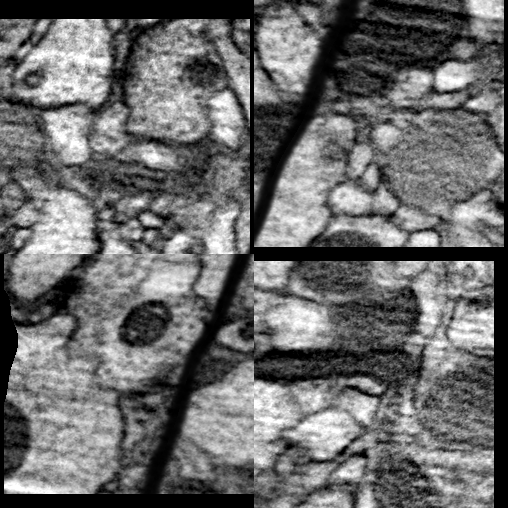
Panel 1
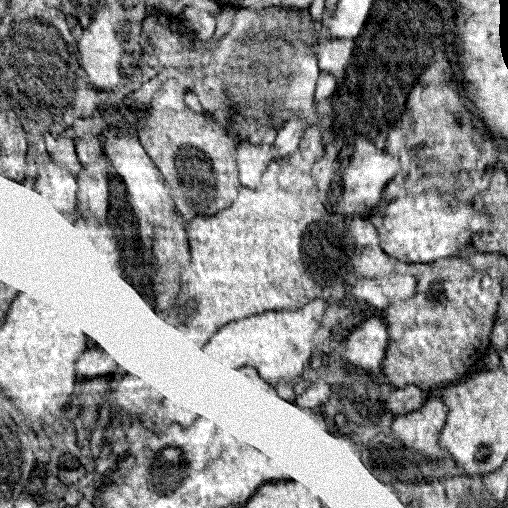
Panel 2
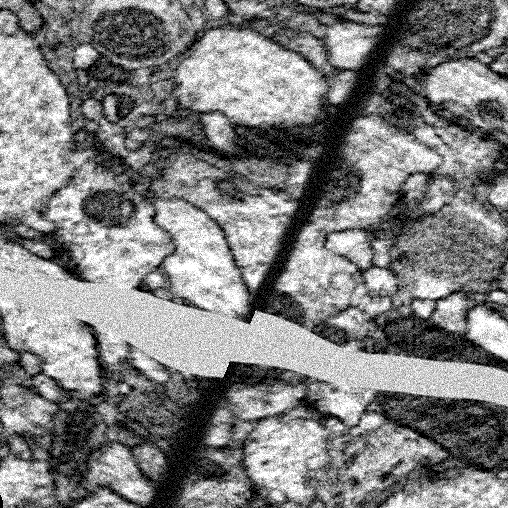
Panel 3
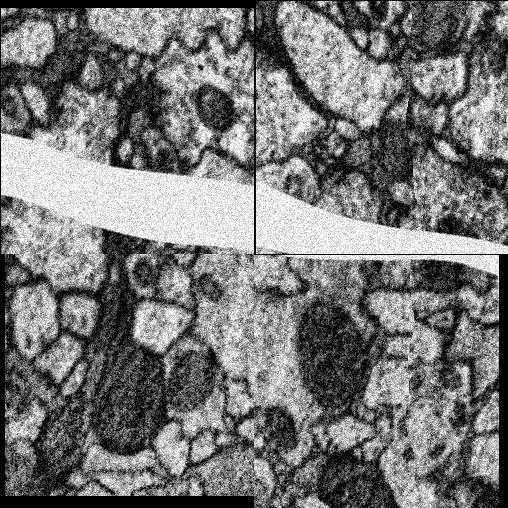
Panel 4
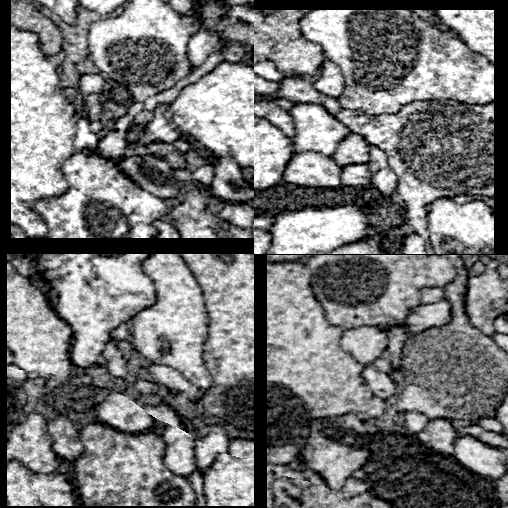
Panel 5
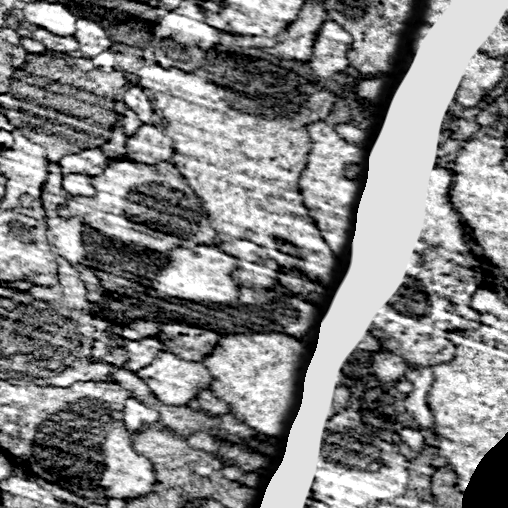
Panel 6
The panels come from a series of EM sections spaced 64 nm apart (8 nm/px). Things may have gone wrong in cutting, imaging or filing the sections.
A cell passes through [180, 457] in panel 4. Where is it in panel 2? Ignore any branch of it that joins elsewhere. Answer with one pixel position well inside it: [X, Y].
[193, 102]

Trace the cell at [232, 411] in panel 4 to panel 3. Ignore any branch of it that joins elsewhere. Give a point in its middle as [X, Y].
[353, 245]

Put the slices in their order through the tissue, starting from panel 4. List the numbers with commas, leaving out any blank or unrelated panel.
4, 1, 6, 5, 2, 3

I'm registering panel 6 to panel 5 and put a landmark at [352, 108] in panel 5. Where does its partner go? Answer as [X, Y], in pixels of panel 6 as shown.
[118, 390]

